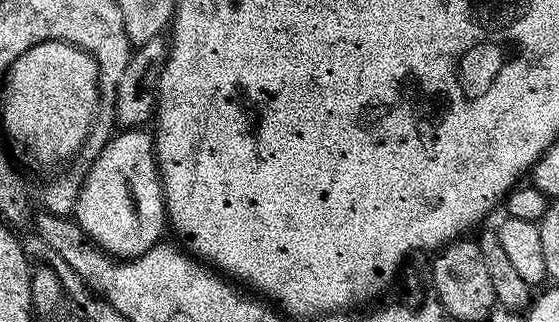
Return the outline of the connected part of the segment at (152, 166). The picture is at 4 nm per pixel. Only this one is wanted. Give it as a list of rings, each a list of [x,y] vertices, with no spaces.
[[[128,128],[126,130],[116,131],[116,136],[108,142],[107,145],[103,144],[100,147],[100,154],[97,155],[96,160],[92,162],[91,168],[84,178],[84,182],[80,187],[80,192],[76,198],[75,209],[73,211],[73,219],[78,224],[80,230],[87,235],[88,240],[92,244],[96,244],[98,248],[102,248],[104,252],[116,258],[134,258],[145,254],[155,244],[160,243],[161,237],[159,236],[165,232],[165,225],[168,223],[167,218],[167,205],[163,199],[163,182],[159,178],[159,163],[155,161],[155,142],[150,131],[143,128]]]

